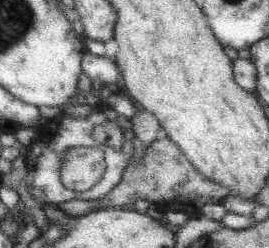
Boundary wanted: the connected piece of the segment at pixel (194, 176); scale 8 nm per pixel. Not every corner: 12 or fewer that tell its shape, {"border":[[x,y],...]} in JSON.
{"border":[[161,133],[130,157],[97,200],[57,206],[67,216],[145,199],[190,213],[227,187],[199,174]]}

